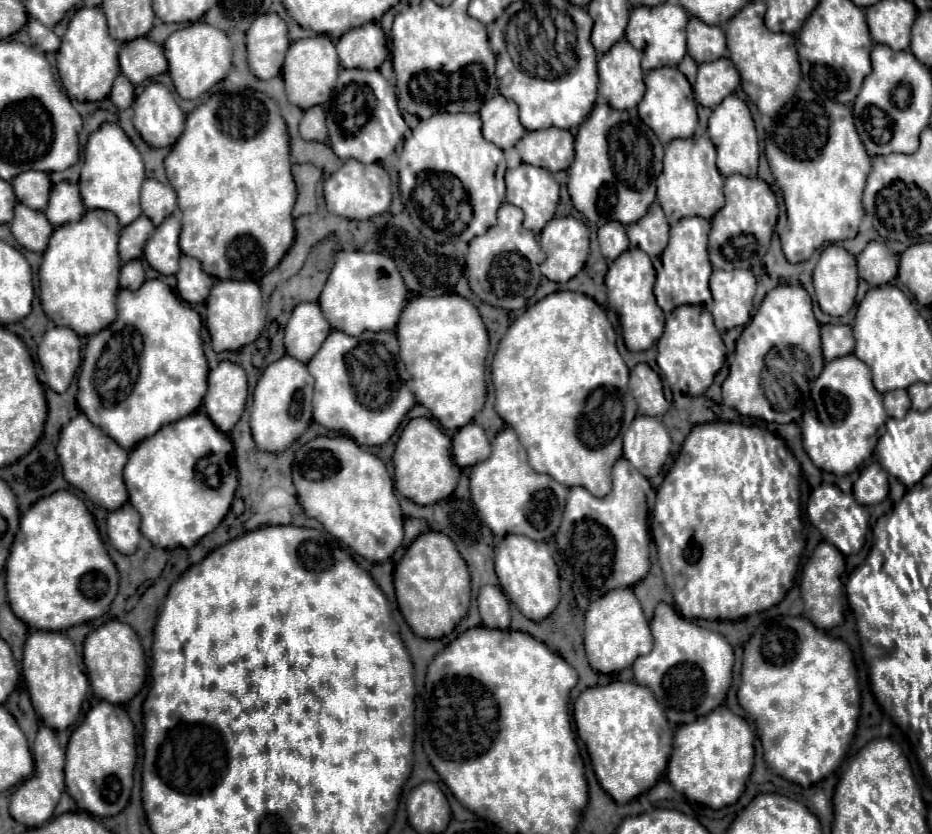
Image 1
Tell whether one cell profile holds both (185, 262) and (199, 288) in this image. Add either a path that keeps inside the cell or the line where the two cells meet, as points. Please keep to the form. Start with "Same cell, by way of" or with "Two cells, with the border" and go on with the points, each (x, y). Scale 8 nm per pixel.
Same cell, by way of (195, 273)

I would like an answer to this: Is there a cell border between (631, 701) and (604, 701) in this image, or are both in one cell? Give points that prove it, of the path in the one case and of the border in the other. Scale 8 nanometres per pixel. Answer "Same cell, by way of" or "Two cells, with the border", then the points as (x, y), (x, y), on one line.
Same cell, by way of (617, 706)

